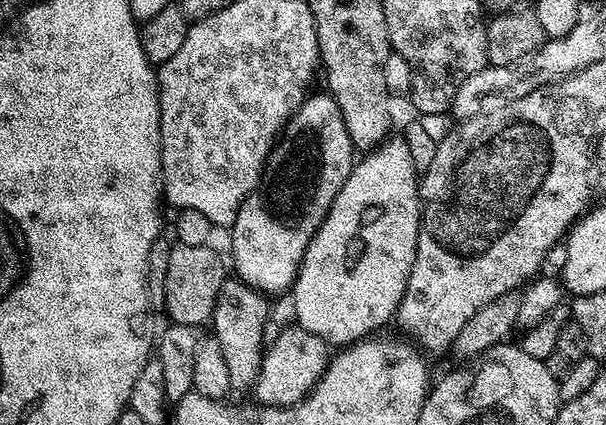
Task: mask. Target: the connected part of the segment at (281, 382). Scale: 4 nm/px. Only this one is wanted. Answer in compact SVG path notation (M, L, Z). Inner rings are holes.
M298 327L292 329L283 329L275 337L275 342L266 346L265 352L262 354L263 366L259 369L259 382L255 385L255 393L260 397L263 405L295 405L303 400L305 396L305 388L307 377L310 379L318 379L323 376L323 372L327 370L329 364L329 346L317 335L313 335L309 331Z

